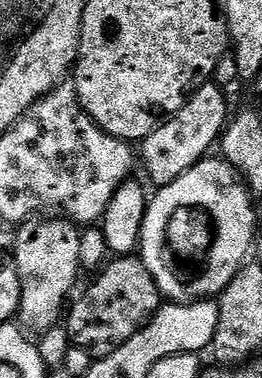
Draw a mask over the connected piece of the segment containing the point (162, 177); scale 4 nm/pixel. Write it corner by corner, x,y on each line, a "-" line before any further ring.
214,82
202,84
200,88
188,98
186,106
174,116
162,121
158,128
154,128
147,139
142,141
141,168
147,171
149,179
155,186
162,186
181,178
185,170
189,170
198,160
204,159
211,147
216,147
227,127
229,111
227,100
223,97
224,89

